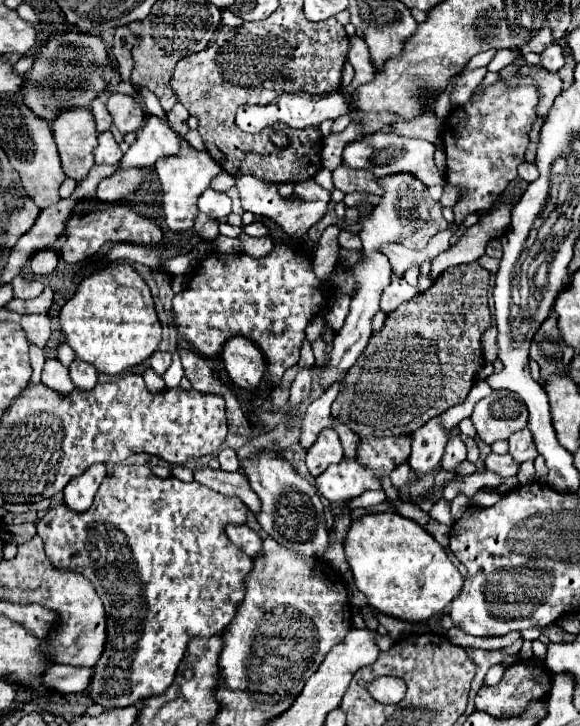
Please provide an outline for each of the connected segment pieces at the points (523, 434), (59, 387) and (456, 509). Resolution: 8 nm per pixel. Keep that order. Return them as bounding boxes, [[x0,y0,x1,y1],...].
[[508,428,538,462],[42,358,74,396],[452,494,470,520]]

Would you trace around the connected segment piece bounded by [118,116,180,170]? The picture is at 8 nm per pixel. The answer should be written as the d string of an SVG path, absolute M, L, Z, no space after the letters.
M150 116L146 126L138 132L136 142L118 162L118 170L130 170L136 166L154 166L160 158L178 156L180 142L168 126L164 126L156 116Z

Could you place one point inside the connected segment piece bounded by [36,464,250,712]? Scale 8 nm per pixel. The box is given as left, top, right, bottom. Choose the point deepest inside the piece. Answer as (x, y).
(172, 575)

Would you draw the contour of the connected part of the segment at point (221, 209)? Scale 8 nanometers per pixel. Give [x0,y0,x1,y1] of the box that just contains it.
[198,190,232,220]

